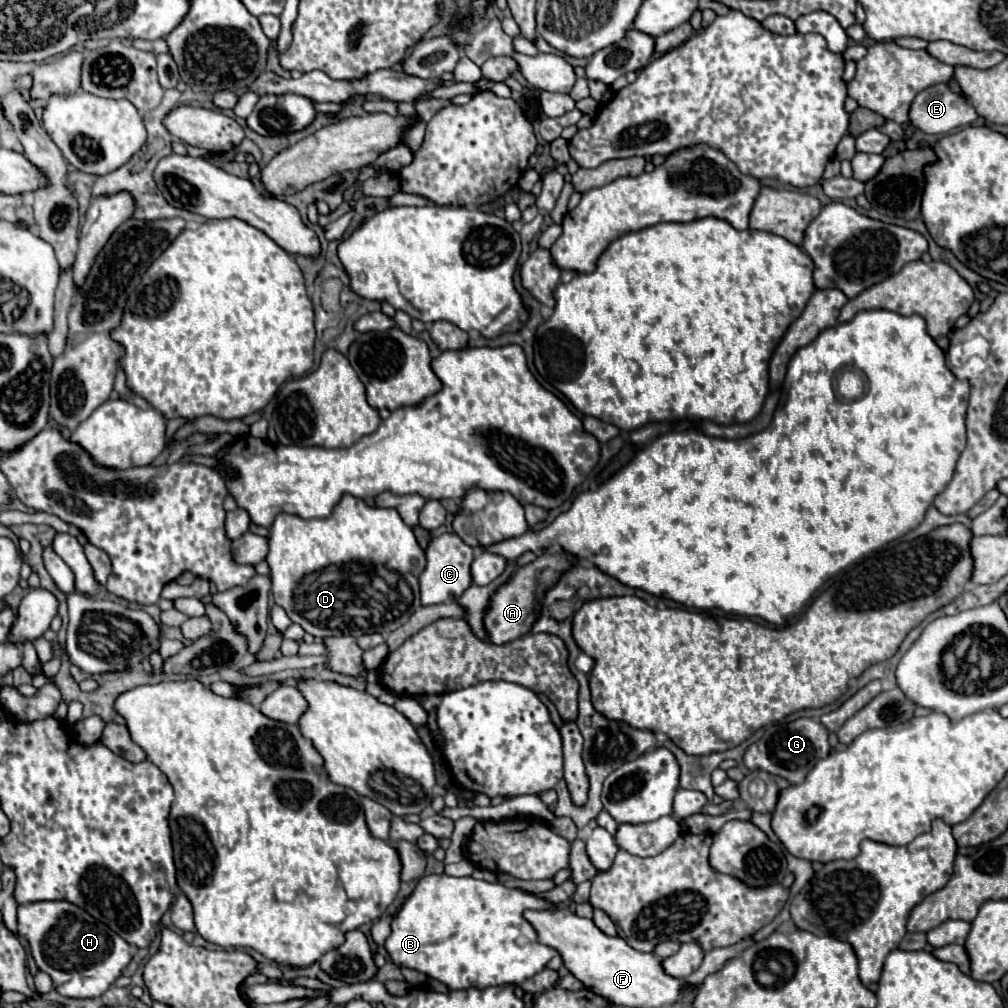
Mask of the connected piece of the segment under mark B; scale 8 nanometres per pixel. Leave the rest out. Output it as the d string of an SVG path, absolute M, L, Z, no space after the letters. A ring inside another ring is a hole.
M426 875L418 881L412 895L392 921L392 933L384 947L398 967L410 967L422 971L450 989L466 989L470 985L484 989L490 985L520 985L522 981L540 973L546 963L558 955L556 949L538 941L536 929L524 919L526 909L540 909L540 903L552 903L544 897L522 889L508 889L500 883L488 883L474 877L450 877L450 875Z

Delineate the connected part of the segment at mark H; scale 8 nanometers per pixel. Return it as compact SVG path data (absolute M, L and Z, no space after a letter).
M66 901L18 905L18 933L28 941L38 969L52 977L56 991L72 999L100 997L122 975L134 957L132 947L108 925Z

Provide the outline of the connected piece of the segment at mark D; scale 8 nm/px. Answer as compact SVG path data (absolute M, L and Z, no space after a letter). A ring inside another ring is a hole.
M344 495L326 519L302 519L280 513L270 527L268 539L270 553L266 561L270 565L274 601L294 623L314 637L392 633L420 609L418 577L426 567L426 555L414 531L402 521L396 509L368 507L362 499Z

